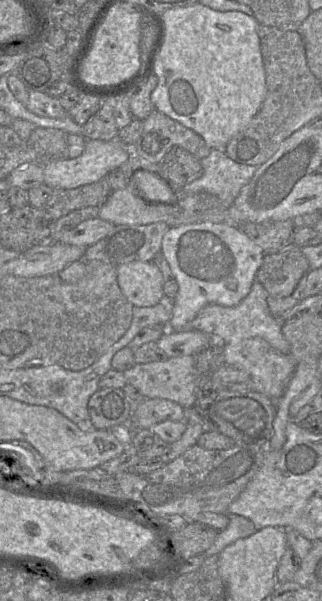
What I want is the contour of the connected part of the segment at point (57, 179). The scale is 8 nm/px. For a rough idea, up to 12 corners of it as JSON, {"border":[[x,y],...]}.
{"border":[[119,138],[88,139],[76,158],[43,163],[44,184],[95,183],[128,160]]}

